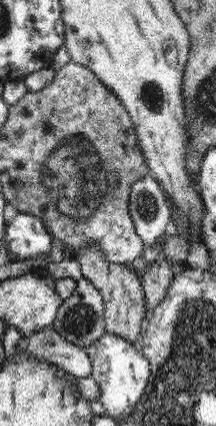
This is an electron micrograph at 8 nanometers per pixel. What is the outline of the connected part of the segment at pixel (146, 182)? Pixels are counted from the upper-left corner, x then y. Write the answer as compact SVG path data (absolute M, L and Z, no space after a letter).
M144 176L132 184L130 213L143 244L157 244L169 229L172 219L164 195L154 177Z

